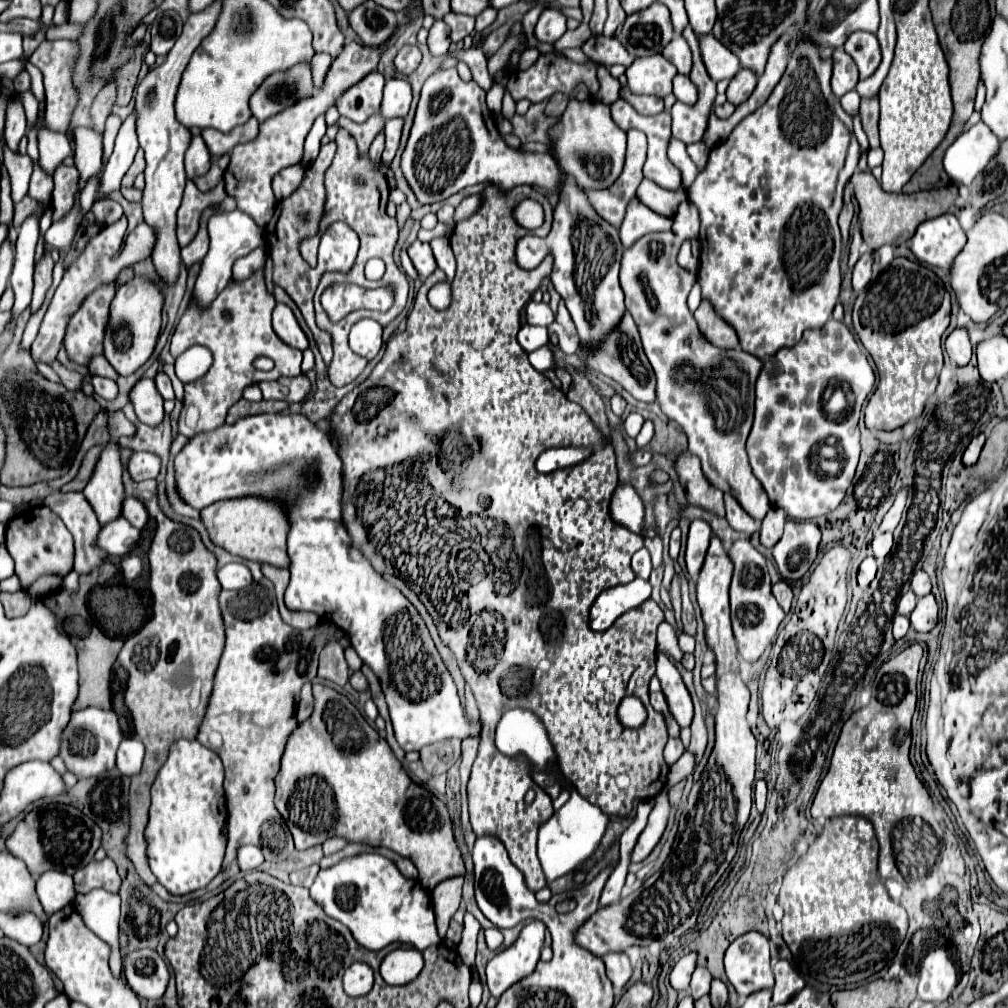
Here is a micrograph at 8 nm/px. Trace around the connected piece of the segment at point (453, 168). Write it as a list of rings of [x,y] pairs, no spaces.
[[[456,68],[436,70],[422,86],[422,96],[416,108],[414,126],[410,130],[410,138],[406,144],[406,150],[402,154],[402,172],[412,186],[416,198],[420,204],[434,204],[442,202],[448,196],[460,192],[466,186],[474,186],[480,182],[492,182],[504,190],[510,190],[518,184],[532,184],[538,188],[544,188],[548,192],[560,192],[564,186],[566,176],[560,172],[554,158],[546,154],[534,154],[534,152],[518,152],[510,148],[504,138],[500,136],[496,126],[496,115],[492,113],[486,104],[486,92],[474,82],[464,82]]]

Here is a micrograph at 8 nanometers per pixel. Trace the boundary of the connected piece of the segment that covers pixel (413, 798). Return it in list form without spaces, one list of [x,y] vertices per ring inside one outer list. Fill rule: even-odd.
[[[314,684],[314,712],[288,738],[282,768],[276,776],[276,808],[294,836],[296,850],[324,844],[334,836],[374,848],[384,846],[410,858],[420,872],[420,884],[428,890],[434,890],[434,886],[446,878],[466,874],[466,866],[454,840],[448,806],[438,796],[410,780],[388,742],[378,736],[346,696],[332,688]]]

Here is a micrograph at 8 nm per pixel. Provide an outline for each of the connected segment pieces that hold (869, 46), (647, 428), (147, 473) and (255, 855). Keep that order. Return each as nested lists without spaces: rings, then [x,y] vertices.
[[[854,32],[846,40],[844,50],[854,58],[860,72],[860,80],[874,74],[874,70],[880,66],[880,60],[882,60],[880,44],[878,44],[878,38],[870,32]]]
[[[645,420],[642,428],[636,436],[636,444],[642,448],[642,446],[646,446],[651,440],[654,435],[654,425],[650,420]]]
[[[134,452],[128,462],[128,470],[136,482],[156,478],[160,474],[160,456],[152,452]]]
[[[242,846],[238,850],[238,864],[240,864],[242,872],[254,870],[262,862],[264,862],[264,858],[262,858],[262,850],[258,850],[258,846]]]

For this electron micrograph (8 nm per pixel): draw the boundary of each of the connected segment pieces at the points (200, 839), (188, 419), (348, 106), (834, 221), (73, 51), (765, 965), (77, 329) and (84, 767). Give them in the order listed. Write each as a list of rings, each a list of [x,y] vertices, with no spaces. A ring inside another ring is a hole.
[[[178,740],[152,784],[150,822],[146,828],[148,860],[154,876],[172,894],[206,888],[220,872],[228,838],[222,832],[228,810],[224,796],[222,760],[200,742]]]
[[[262,270],[244,282],[230,282],[206,312],[198,312],[188,306],[186,314],[180,318],[174,330],[174,336],[170,338],[170,352],[182,354],[190,348],[190,344],[202,344],[212,350],[214,364],[202,378],[184,386],[186,398],[178,424],[180,434],[194,438],[200,432],[210,432],[224,426],[228,410],[242,398],[246,386],[258,384],[262,380],[295,377],[302,373],[302,352],[284,344],[272,330],[270,314],[274,306],[276,300],[264,286]],[[256,356],[268,356],[276,366],[270,372],[252,370],[252,360]]]
[[[372,72],[366,78],[362,78],[356,86],[352,86],[340,96],[336,104],[340,116],[346,116],[354,122],[366,122],[366,118],[378,114],[382,104],[384,84],[386,80],[380,72]]]
[[[798,42],[794,48],[792,58],[788,60],[788,68],[766,100],[764,106],[760,106],[756,112],[746,116],[734,130],[732,134],[718,146],[710,150],[708,164],[704,170],[696,176],[692,186],[688,188],[688,200],[698,208],[700,212],[700,236],[698,242],[702,246],[700,254],[700,268],[698,268],[698,284],[702,290],[702,300],[708,300],[714,310],[718,310],[718,316],[726,318],[730,326],[734,326],[742,350],[754,354],[756,358],[764,360],[772,354],[776,354],[780,348],[794,346],[804,330],[814,330],[822,328],[834,310],[834,304],[838,300],[838,290],[840,290],[840,252],[842,252],[842,238],[840,238],[840,228],[838,228],[838,214],[842,210],[842,194],[844,186],[852,178],[854,170],[857,169],[860,158],[860,145],[854,137],[851,127],[852,118],[838,104],[838,98],[834,96],[830,88],[830,74],[832,74],[832,62],[830,60],[820,60],[818,48],[812,46],[810,42]]]
[[[44,40],[36,52],[32,54],[32,64],[36,68],[40,68],[40,72],[44,74],[44,88],[46,88],[46,128],[54,130],[54,132],[66,132],[72,120],[72,114],[78,106],[80,94],[78,88],[74,86],[74,66],[76,60],[80,56],[80,44],[78,42],[70,42],[70,40]]]
[[[748,932],[736,938],[726,950],[724,966],[726,976],[740,998],[774,986],[768,938],[760,932]]]
[[[116,282],[98,286],[72,314],[64,338],[64,348],[72,362],[88,366],[94,356],[102,354],[106,322],[110,320],[110,302],[114,300],[116,290]]]
[[[86,708],[72,714],[68,728],[64,730],[60,758],[66,762],[68,770],[78,778],[92,778],[116,768],[116,750],[124,734],[118,726],[118,716],[114,710]]]

